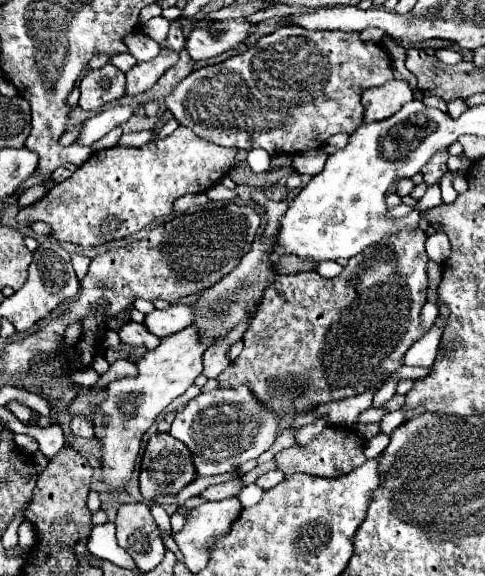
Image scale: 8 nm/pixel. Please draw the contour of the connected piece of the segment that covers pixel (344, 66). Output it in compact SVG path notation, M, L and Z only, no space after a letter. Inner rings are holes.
M298 25L282 27L264 35L246 53L212 67L200 67L186 75L164 99L180 125L196 131L202 139L244 151L262 147L274 153L302 153L320 149L334 133L352 133L364 123L360 93L392 79L388 53L376 43L364 43L352 31L312 31Z

